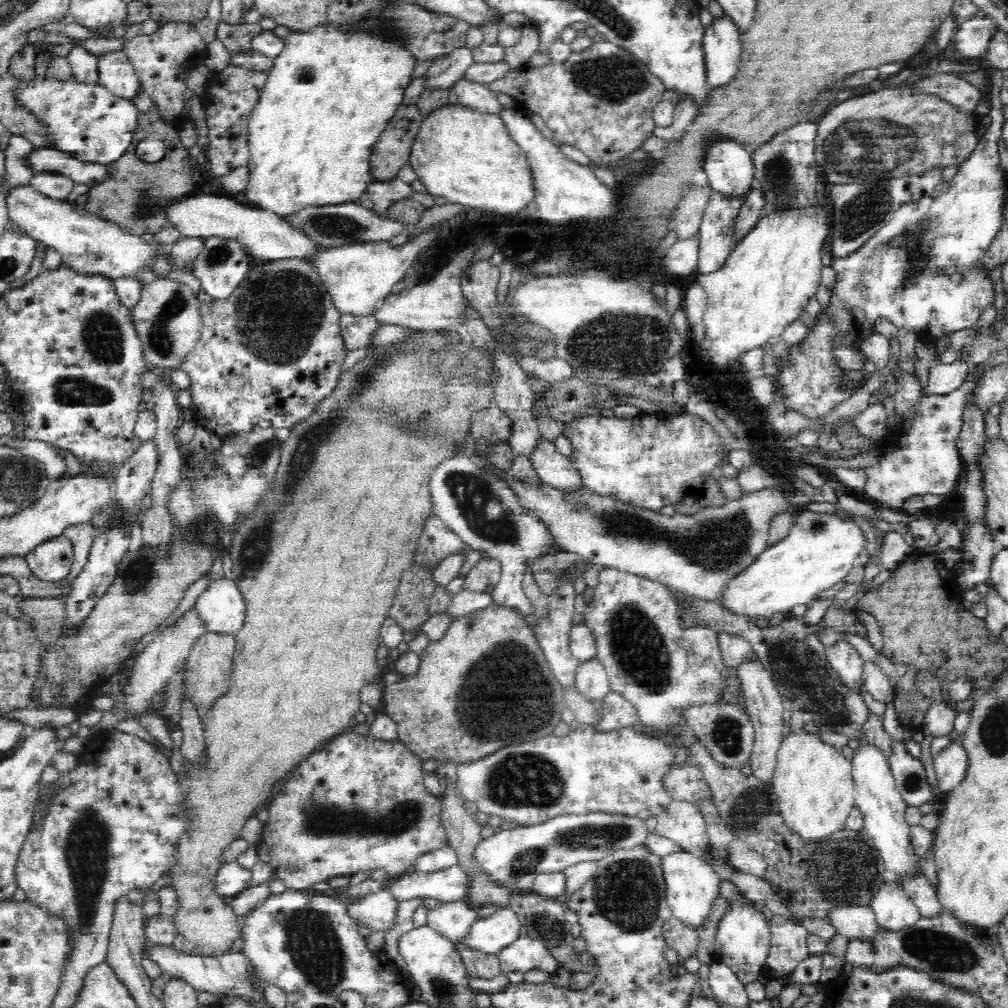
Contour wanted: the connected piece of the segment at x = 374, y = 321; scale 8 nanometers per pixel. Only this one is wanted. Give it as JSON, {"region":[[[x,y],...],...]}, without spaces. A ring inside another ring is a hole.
{"region":[[[341,314],[341,336],[346,351],[352,352],[352,350],[358,350],[358,348],[370,347],[373,337],[376,336],[378,328],[382,325],[382,322],[374,315],[360,317]]]}

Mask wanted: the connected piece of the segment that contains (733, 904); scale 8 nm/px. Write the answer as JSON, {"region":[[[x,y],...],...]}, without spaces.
{"region":[[[743,896],[728,900],[728,910],[722,916],[722,920],[719,920],[715,934],[716,948],[714,948],[713,960],[727,964],[744,985],[758,980],[771,944],[769,922],[758,910],[757,905]]]}

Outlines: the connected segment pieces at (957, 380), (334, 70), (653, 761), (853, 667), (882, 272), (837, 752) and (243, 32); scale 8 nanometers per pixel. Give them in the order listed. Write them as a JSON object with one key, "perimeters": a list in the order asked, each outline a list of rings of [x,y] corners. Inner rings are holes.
{"perimeters":[[[[938,359],[930,367],[926,394],[948,394],[960,388],[967,379],[970,366],[960,359],[950,364],[944,364]]],[[[318,25],[315,26],[312,30],[303,33],[290,33],[284,40],[285,48],[282,50],[282,53],[274,59],[274,64],[272,66],[272,70],[270,70],[269,75],[267,76],[267,82],[264,86],[264,89],[260,92],[260,98],[258,98],[258,103],[254,106],[254,109],[250,112],[248,116],[248,142],[246,142],[246,147],[248,147],[248,165],[250,177],[248,180],[248,185],[245,187],[243,191],[246,194],[246,200],[248,202],[252,202],[252,204],[256,204],[258,208],[262,208],[262,210],[274,212],[278,216],[282,218],[286,218],[287,216],[292,216],[294,213],[300,212],[300,210],[307,209],[309,206],[330,206],[330,205],[341,205],[345,202],[354,202],[358,201],[362,194],[368,188],[368,184],[373,182],[372,176],[370,174],[370,163],[369,158],[372,155],[372,147],[376,144],[376,141],[379,139],[379,136],[384,132],[384,129],[388,125],[388,122],[394,117],[394,112],[398,110],[398,108],[403,104],[403,95],[405,89],[411,84],[412,74],[415,70],[415,59],[408,53],[404,48],[400,48],[400,44],[398,42],[386,42],[386,40],[382,40],[382,38],[372,38],[370,34],[342,34],[340,30],[336,29],[336,27],[332,25]]],[[[580,723],[578,728],[571,730],[564,736],[548,734],[548,736],[537,738],[530,742],[505,746],[480,760],[470,761],[466,764],[459,764],[457,766],[457,781],[455,783],[457,789],[463,795],[463,798],[466,801],[476,804],[482,818],[496,815],[497,817],[500,817],[500,820],[502,821],[509,820],[510,822],[518,822],[519,826],[522,827],[540,824],[541,822],[546,822],[549,818],[554,818],[555,816],[560,816],[562,814],[588,814],[592,812],[604,812],[608,816],[611,816],[612,814],[637,816],[642,820],[646,820],[650,818],[650,816],[656,818],[656,816],[660,814],[661,811],[664,811],[672,801],[671,796],[669,796],[665,787],[665,776],[671,772],[672,764],[675,762],[674,754],[676,754],[676,750],[678,750],[676,745],[672,746],[672,743],[664,743],[662,739],[656,736],[650,736],[644,732],[636,732],[632,727],[606,732],[596,732],[594,725]]],[[[843,636],[834,646],[825,648],[827,660],[832,669],[840,675],[843,683],[854,690],[861,690],[863,686],[863,661],[859,652]]],[[[991,122],[990,126],[987,128],[986,133],[982,136],[982,139],[978,141],[974,152],[958,166],[958,172],[956,176],[952,178],[948,184],[941,190],[941,193],[932,197],[920,198],[920,200],[907,202],[900,206],[896,212],[892,212],[889,221],[880,227],[880,230],[865,242],[861,247],[858,247],[855,253],[850,254],[846,258],[833,257],[833,263],[831,267],[835,270],[835,285],[830,290],[829,307],[821,310],[817,318],[817,323],[814,328],[808,333],[808,336],[798,345],[792,347],[788,350],[787,355],[780,358],[779,364],[779,374],[776,379],[777,390],[781,391],[783,397],[783,404],[787,410],[793,410],[798,414],[805,416],[807,418],[823,418],[825,415],[829,414],[831,409],[834,409],[843,400],[848,400],[850,396],[850,391],[844,391],[838,387],[838,364],[835,357],[831,354],[831,351],[837,348],[830,343],[832,334],[834,333],[844,333],[847,334],[852,340],[854,340],[854,347],[860,340],[870,336],[870,334],[875,333],[874,324],[881,317],[886,318],[890,323],[894,324],[898,330],[900,329],[912,329],[914,333],[924,335],[927,338],[939,339],[942,336],[951,335],[957,331],[963,329],[973,329],[979,320],[981,314],[985,309],[993,304],[994,299],[994,286],[992,280],[988,275],[980,273],[974,269],[974,264],[978,258],[984,256],[986,248],[990,246],[994,234],[1000,230],[1000,222],[1002,222],[1002,200],[1004,200],[1005,183],[1004,178],[1006,176],[1006,171],[1000,167],[999,152],[998,152],[998,142],[1001,139],[1000,131],[1003,130],[1004,122]]],[[[804,728],[790,731],[782,739],[777,752],[775,773],[770,783],[776,793],[784,823],[792,829],[794,834],[800,836],[802,841],[816,842],[845,828],[848,815],[855,806],[855,788],[851,768],[850,761],[844,757],[841,749],[820,741],[816,734]]],[[[224,22],[220,24],[216,39],[226,46],[232,56],[248,54],[251,49],[251,41],[262,31],[259,23],[250,26],[248,23],[226,27]]]]}

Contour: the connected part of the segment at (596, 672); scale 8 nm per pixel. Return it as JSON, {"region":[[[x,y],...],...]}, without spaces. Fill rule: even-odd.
{"region":[[[596,658],[584,664],[579,663],[575,675],[575,686],[590,702],[593,700],[602,702],[611,690],[604,666]]]}

